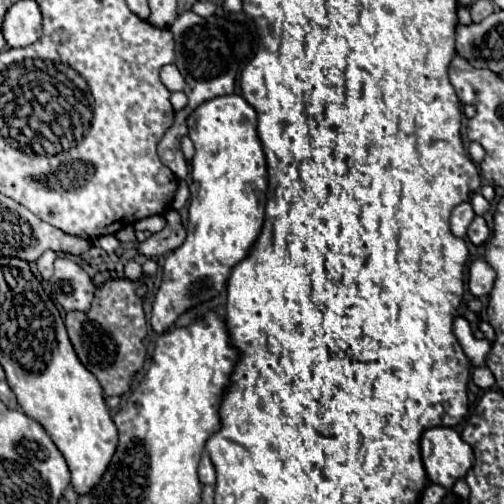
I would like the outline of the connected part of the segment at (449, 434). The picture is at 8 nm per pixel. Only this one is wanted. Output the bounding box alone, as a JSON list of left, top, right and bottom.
[421,428,475,488]

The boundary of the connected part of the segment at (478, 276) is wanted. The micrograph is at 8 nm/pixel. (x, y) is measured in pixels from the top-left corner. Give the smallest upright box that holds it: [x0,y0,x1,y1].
[469,260,495,298]

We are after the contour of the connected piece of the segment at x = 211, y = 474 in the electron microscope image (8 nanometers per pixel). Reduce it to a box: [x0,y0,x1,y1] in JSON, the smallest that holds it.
[199,452,215,486]

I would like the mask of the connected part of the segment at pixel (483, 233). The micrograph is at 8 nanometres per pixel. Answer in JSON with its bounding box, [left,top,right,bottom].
[467,216,489,246]

